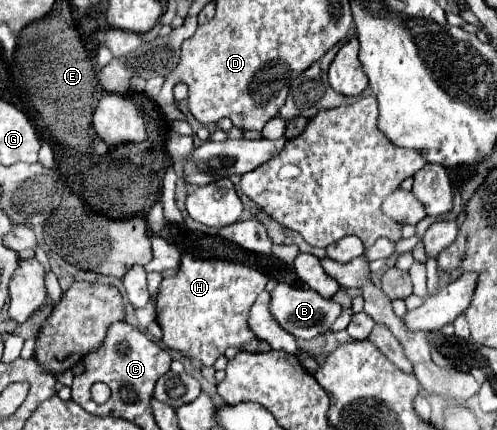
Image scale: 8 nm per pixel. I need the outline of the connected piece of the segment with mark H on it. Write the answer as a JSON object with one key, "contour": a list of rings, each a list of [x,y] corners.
{"contour":[[[184,255],[178,275],[162,281],[156,301],[156,321],[164,331],[164,345],[188,353],[190,359],[198,359],[206,367],[212,367],[228,347],[242,349],[254,337],[246,319],[266,283],[268,277],[250,265]]]}

